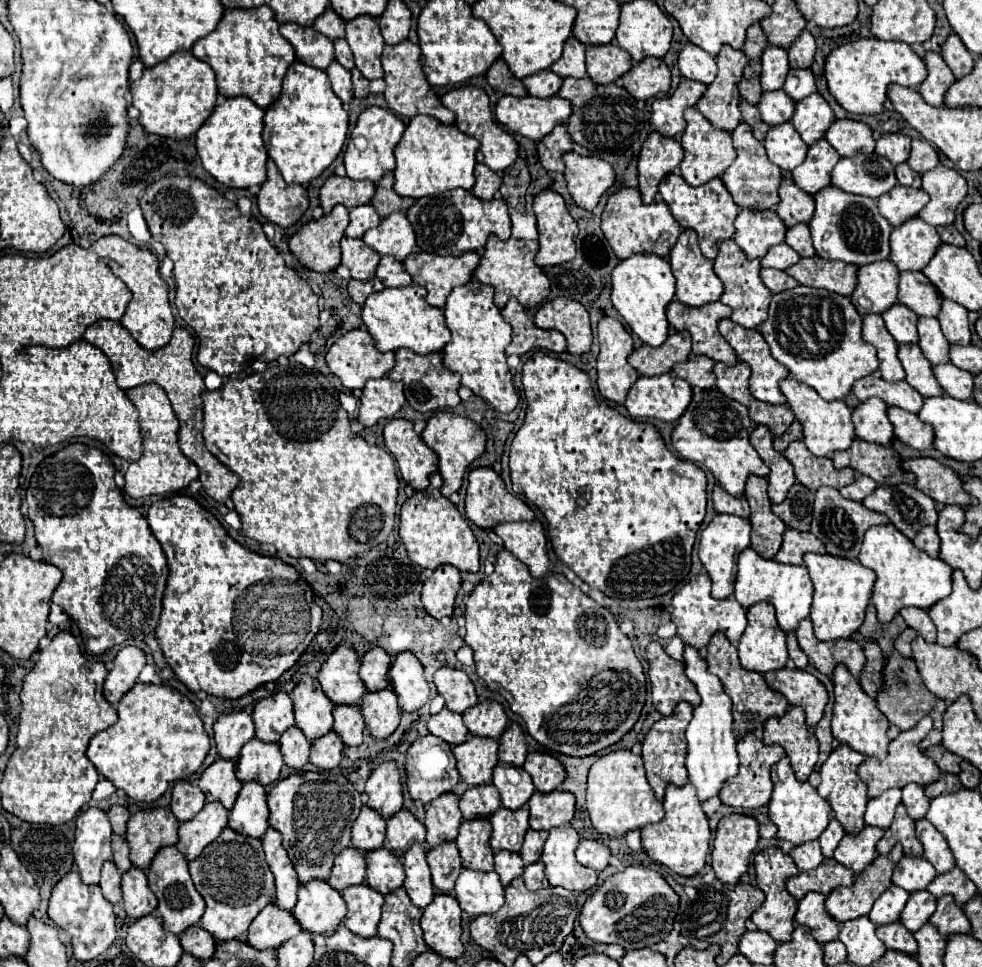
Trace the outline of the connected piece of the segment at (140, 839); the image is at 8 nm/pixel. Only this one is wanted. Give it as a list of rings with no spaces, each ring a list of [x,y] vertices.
[[[151,809],[131,815],[127,821],[125,841],[131,847],[129,859],[133,867],[147,869],[161,847],[177,843],[179,821],[169,809]]]

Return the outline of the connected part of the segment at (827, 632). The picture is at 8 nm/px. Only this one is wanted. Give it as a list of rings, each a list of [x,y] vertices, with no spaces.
[[[805,553],[803,555],[805,567],[809,569],[815,595],[811,605],[811,621],[815,629],[815,637],[819,641],[837,641],[849,639],[863,623],[865,611],[871,599],[871,589],[875,583],[875,573],[861,563],[837,559],[833,555],[817,555]]]

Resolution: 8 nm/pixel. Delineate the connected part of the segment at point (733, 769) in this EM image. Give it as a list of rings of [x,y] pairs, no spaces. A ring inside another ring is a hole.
[[[685,647],[685,673],[695,683],[701,703],[693,709],[693,719],[687,727],[687,775],[689,783],[697,789],[699,801],[707,801],[715,795],[719,795],[725,781],[737,775],[739,757],[735,751],[735,737],[733,737],[733,717],[731,717],[731,703],[729,695],[725,695],[719,679],[711,675],[705,669],[705,659],[701,659],[701,653],[697,649]]]

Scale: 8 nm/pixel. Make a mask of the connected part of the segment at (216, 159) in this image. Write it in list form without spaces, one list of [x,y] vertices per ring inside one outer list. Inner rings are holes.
[[[233,97],[225,99],[223,105],[217,105],[213,115],[205,121],[205,125],[197,131],[197,153],[201,157],[203,169],[209,171],[219,183],[233,189],[249,189],[253,185],[261,185],[267,179],[267,151],[263,145],[263,109],[257,107],[251,99],[247,97]]]

